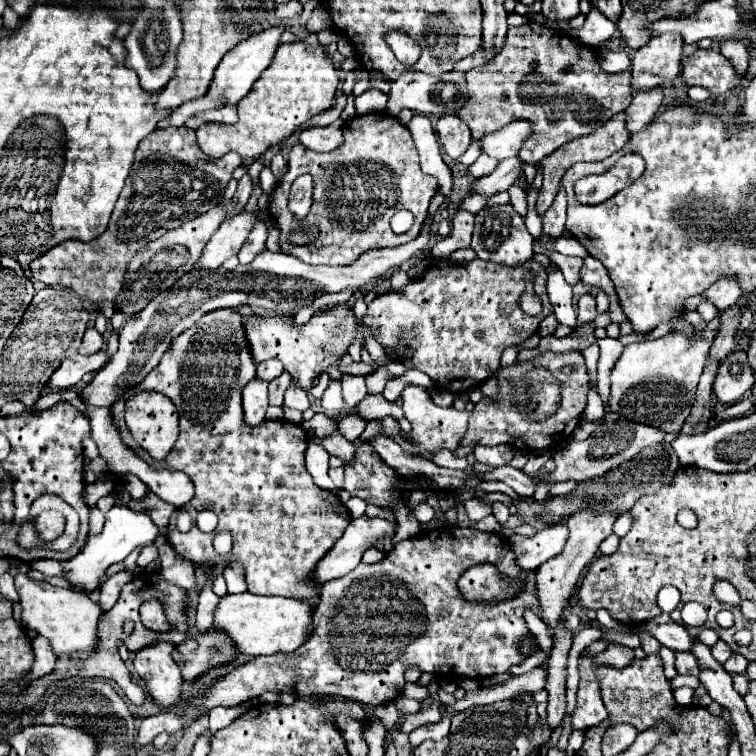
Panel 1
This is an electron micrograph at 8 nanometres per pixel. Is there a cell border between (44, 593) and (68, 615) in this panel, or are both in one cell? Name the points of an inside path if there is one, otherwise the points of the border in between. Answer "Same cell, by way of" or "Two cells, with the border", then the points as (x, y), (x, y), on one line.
Same cell, by way of (55, 606)

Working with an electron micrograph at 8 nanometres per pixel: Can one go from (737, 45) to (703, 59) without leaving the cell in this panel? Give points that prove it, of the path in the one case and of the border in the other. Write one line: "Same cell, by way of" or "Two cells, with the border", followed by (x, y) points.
Two cells, with the border (718, 48), (721, 54), (729, 59), (737, 73), (738, 79), (742, 81)

